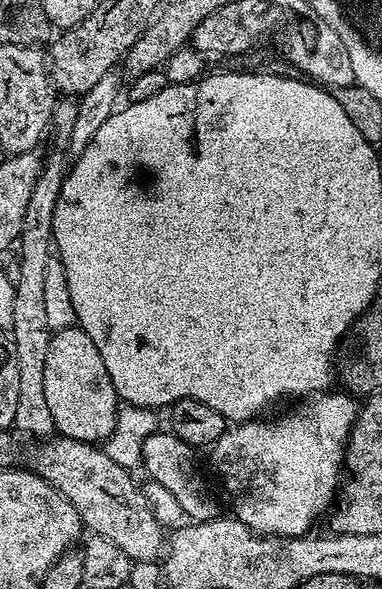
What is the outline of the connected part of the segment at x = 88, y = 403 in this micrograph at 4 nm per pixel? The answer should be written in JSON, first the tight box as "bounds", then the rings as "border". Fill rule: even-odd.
{"bounds":[45,325,121,444],"border":[[[78,325],[66,327],[54,332],[49,341],[49,353],[45,353],[45,405],[49,405],[49,413],[53,413],[55,431],[62,438],[76,439],[82,443],[102,444],[120,422],[121,400],[113,389],[113,381],[109,377],[109,369],[105,369],[105,361],[101,361],[101,353],[97,345],[82,331]]]}

